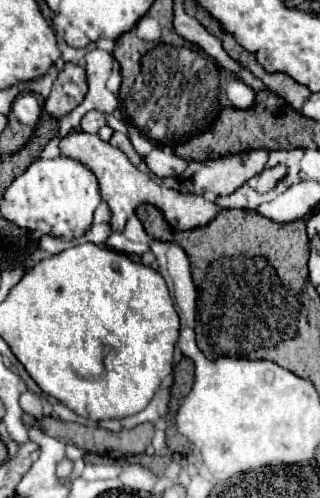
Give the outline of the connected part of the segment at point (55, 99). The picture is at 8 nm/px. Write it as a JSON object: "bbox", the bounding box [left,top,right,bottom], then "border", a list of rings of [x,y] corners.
{"bbox":[45,64,87,118],"border":[[[65,64],[65,68],[59,72],[51,96],[45,100],[45,112],[49,118],[63,118],[67,116],[75,106],[83,102],[87,94],[87,76],[85,70],[75,64]]]}

